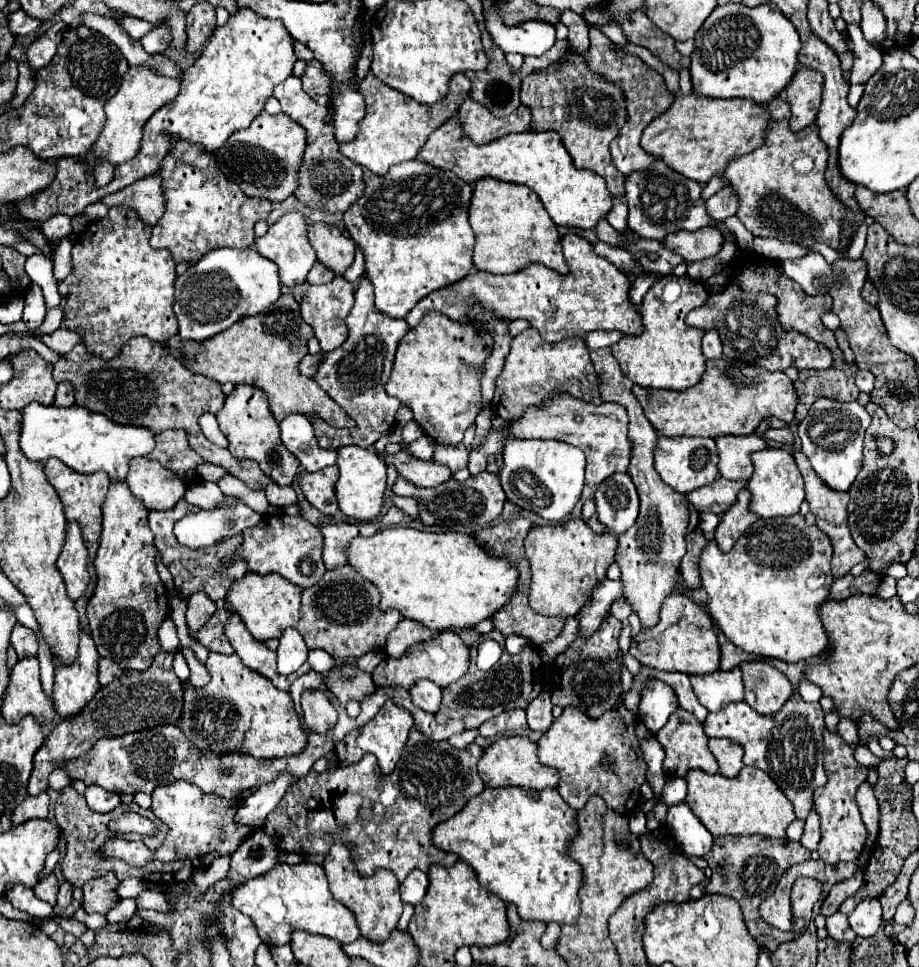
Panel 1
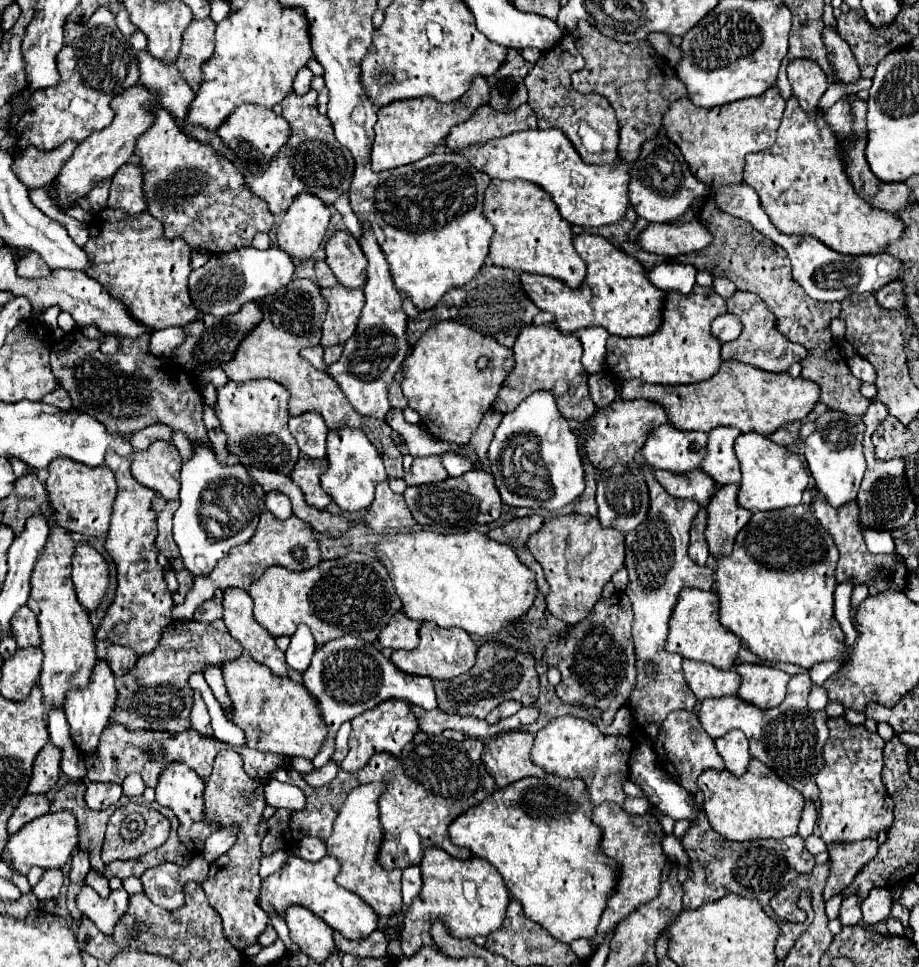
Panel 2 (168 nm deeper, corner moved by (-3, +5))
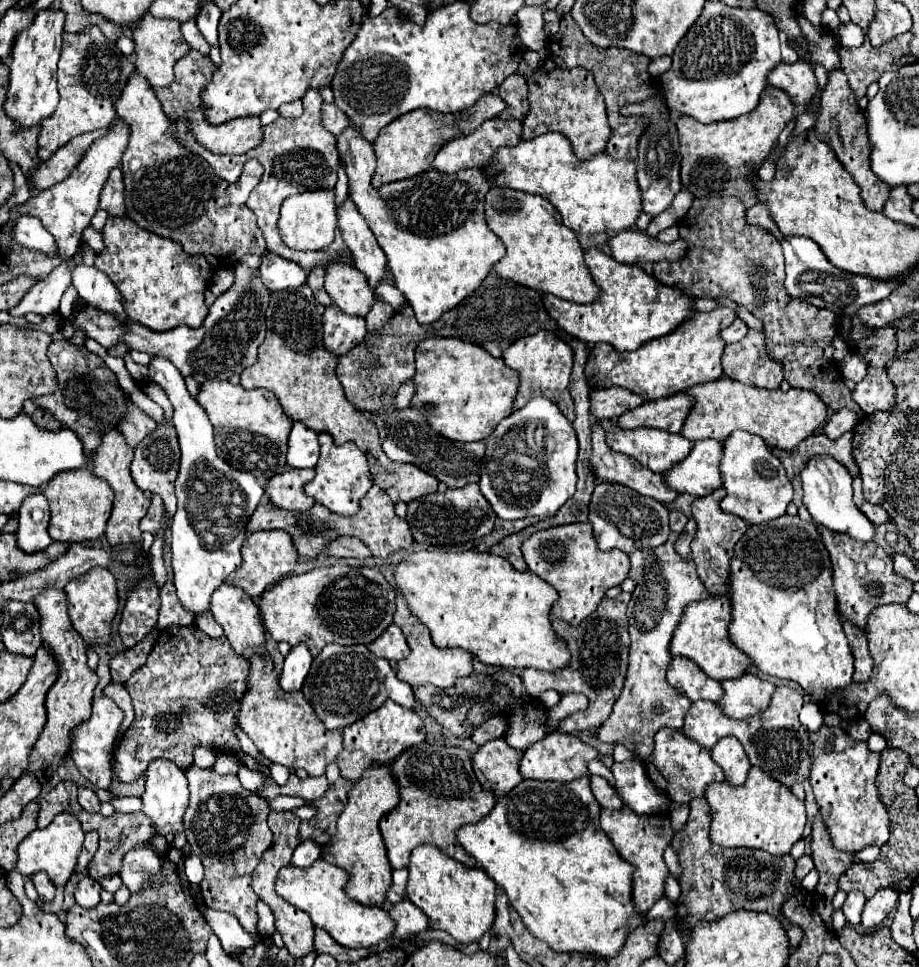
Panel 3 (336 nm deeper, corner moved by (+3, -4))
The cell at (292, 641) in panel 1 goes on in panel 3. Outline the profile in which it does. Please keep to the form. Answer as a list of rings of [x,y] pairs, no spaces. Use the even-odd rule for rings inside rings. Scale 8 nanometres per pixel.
[[[299,643],[295,647],[291,647],[289,655],[285,657],[285,665],[283,665],[283,673],[281,673],[281,687],[285,691],[295,691],[301,689],[309,667],[311,667],[311,653],[307,649],[307,645]]]

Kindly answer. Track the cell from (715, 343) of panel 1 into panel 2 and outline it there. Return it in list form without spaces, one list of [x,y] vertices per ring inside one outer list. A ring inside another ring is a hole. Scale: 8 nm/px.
[[[723,314],[723,316],[713,320],[711,332],[723,344],[731,342],[741,334],[741,320],[737,320],[737,316],[733,316],[733,314]]]

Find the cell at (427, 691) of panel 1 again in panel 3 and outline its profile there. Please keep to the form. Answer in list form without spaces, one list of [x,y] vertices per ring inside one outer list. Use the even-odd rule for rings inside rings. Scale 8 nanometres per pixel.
[[[327,645],[313,659],[311,671],[303,683],[303,695],[323,721],[325,729],[341,731],[347,725],[363,719],[371,711],[379,709],[387,699],[407,707],[407,709],[423,709],[413,693],[413,687],[401,679],[397,679],[395,671],[385,659],[373,657],[365,645]]]

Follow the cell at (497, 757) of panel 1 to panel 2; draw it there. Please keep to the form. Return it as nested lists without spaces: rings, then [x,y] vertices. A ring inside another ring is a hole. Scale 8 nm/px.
[[[521,730],[499,734],[485,744],[481,758],[499,788],[505,788],[527,776],[545,776],[543,768],[537,768],[529,758],[531,746],[533,734]]]

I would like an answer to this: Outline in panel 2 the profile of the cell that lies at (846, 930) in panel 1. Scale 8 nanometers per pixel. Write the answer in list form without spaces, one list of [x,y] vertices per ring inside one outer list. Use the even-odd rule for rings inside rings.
[[[847,896],[843,900],[839,920],[841,920],[843,926],[859,924],[859,920],[861,920],[861,900],[859,900],[859,896]]]

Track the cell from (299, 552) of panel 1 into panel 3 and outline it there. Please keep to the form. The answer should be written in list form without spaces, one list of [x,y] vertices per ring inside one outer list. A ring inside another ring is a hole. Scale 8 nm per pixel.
[[[257,531],[257,533],[247,535],[241,555],[243,555],[241,567],[237,567],[225,579],[225,583],[241,587],[251,597],[259,597],[265,591],[265,587],[277,583],[281,577],[289,575],[299,565],[299,553],[295,549],[293,537],[287,531]]]

